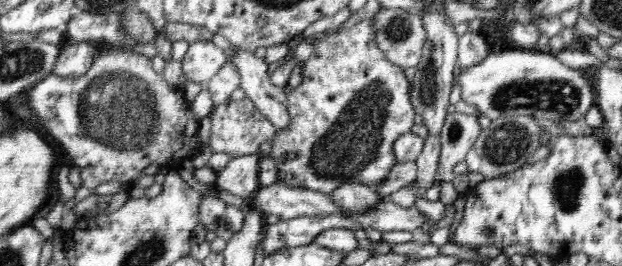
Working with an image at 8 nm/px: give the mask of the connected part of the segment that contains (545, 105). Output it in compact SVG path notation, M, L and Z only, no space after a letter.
M492 50L482 62L478 62L476 66L460 68L460 72L458 83L462 87L462 100L490 120L518 115L536 116L538 119L549 118L556 123L562 120L582 120L589 108L596 104L596 88L594 82L588 79L585 70L565 66L555 54L544 53L541 50Z

